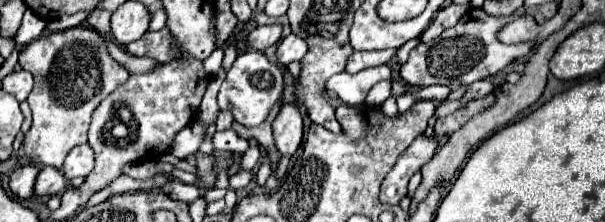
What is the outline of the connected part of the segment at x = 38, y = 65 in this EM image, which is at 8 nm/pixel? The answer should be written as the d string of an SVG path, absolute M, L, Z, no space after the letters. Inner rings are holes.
M72 27L66 31L40 35L20 51L18 63L34 75L34 89L28 97L32 127L24 135L20 153L34 165L62 169L66 155L76 145L86 143L94 109L104 97L120 87L130 73L110 57L106 41L88 27Z

